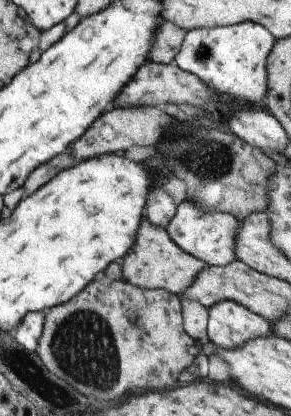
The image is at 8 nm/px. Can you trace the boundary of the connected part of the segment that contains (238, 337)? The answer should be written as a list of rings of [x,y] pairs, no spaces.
[[[217,302],[208,308],[208,316],[209,341],[223,350],[243,348],[253,338],[275,335],[268,320],[237,302]]]

